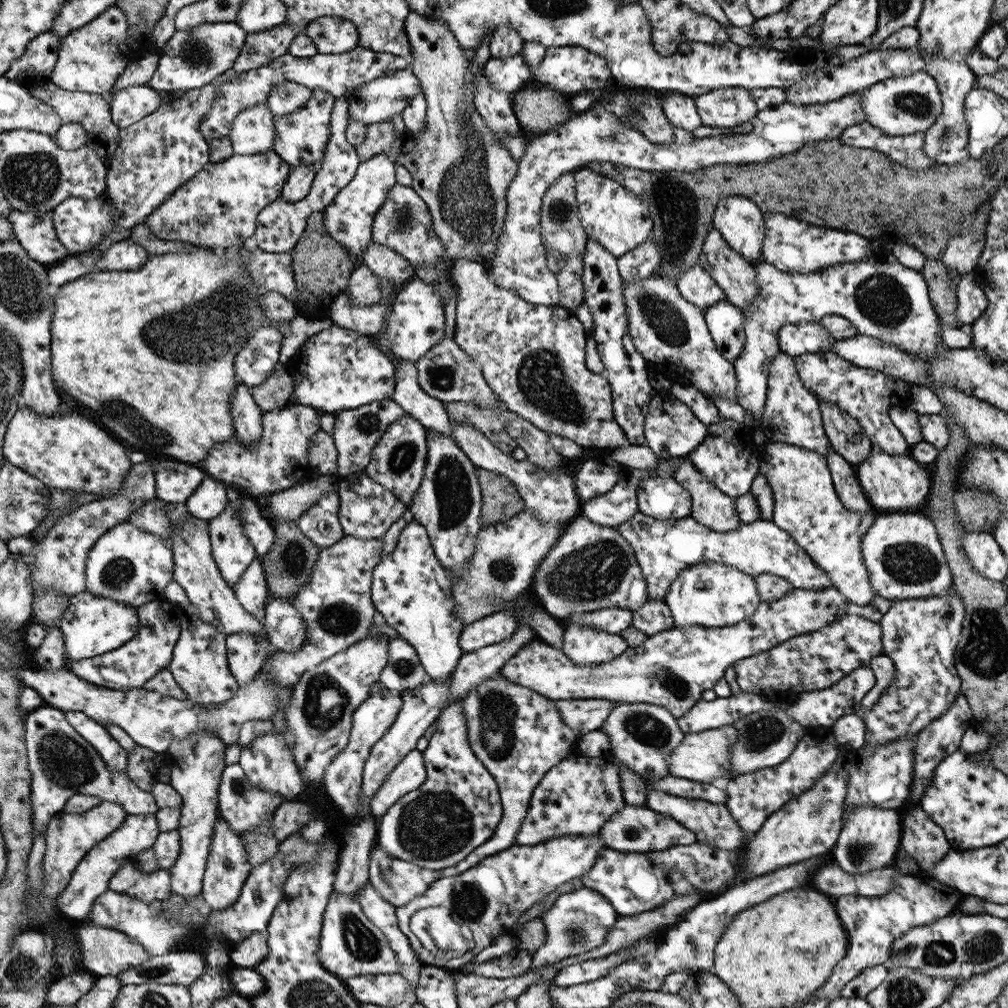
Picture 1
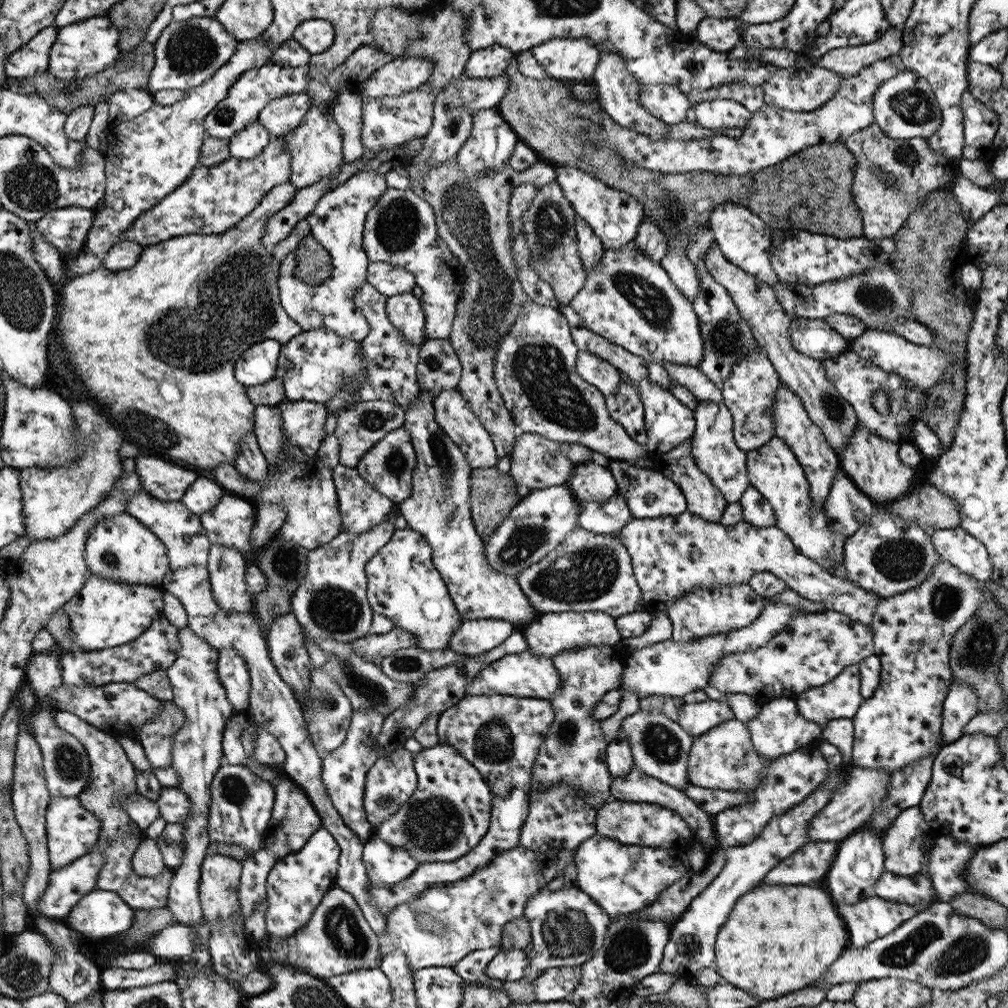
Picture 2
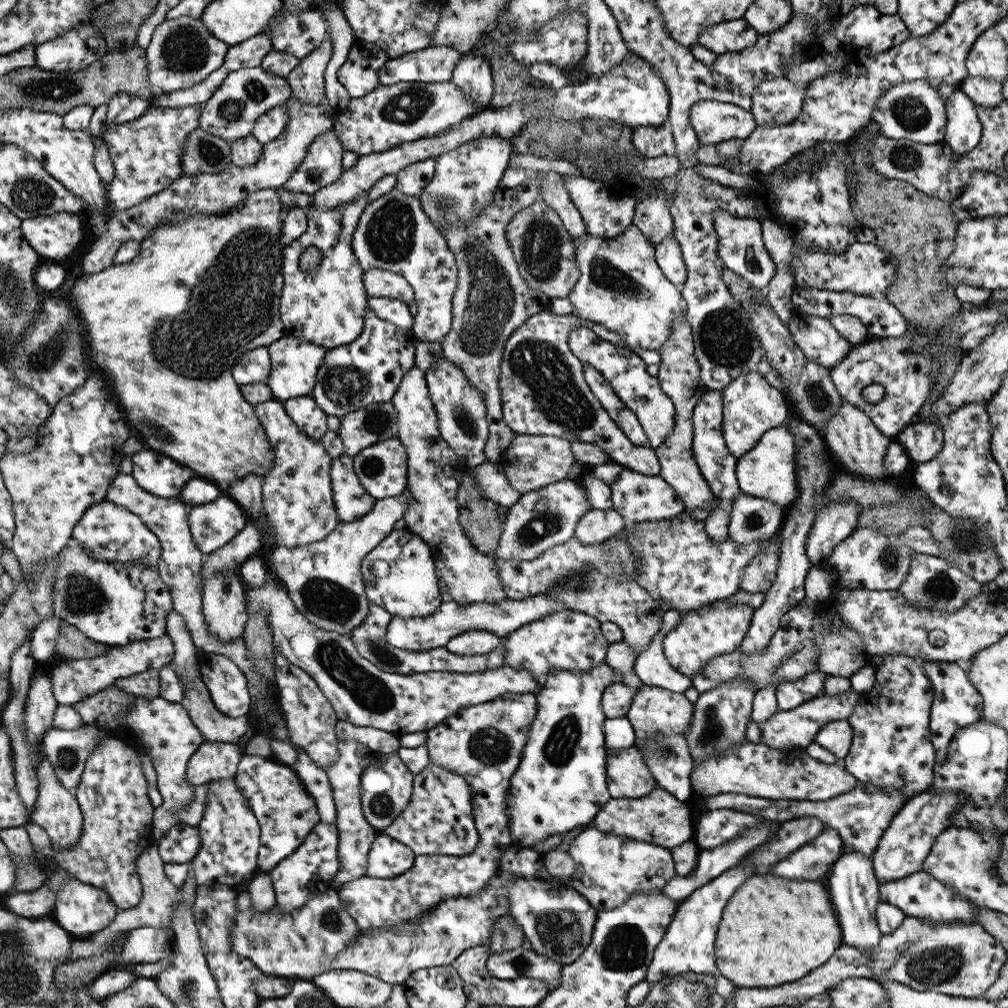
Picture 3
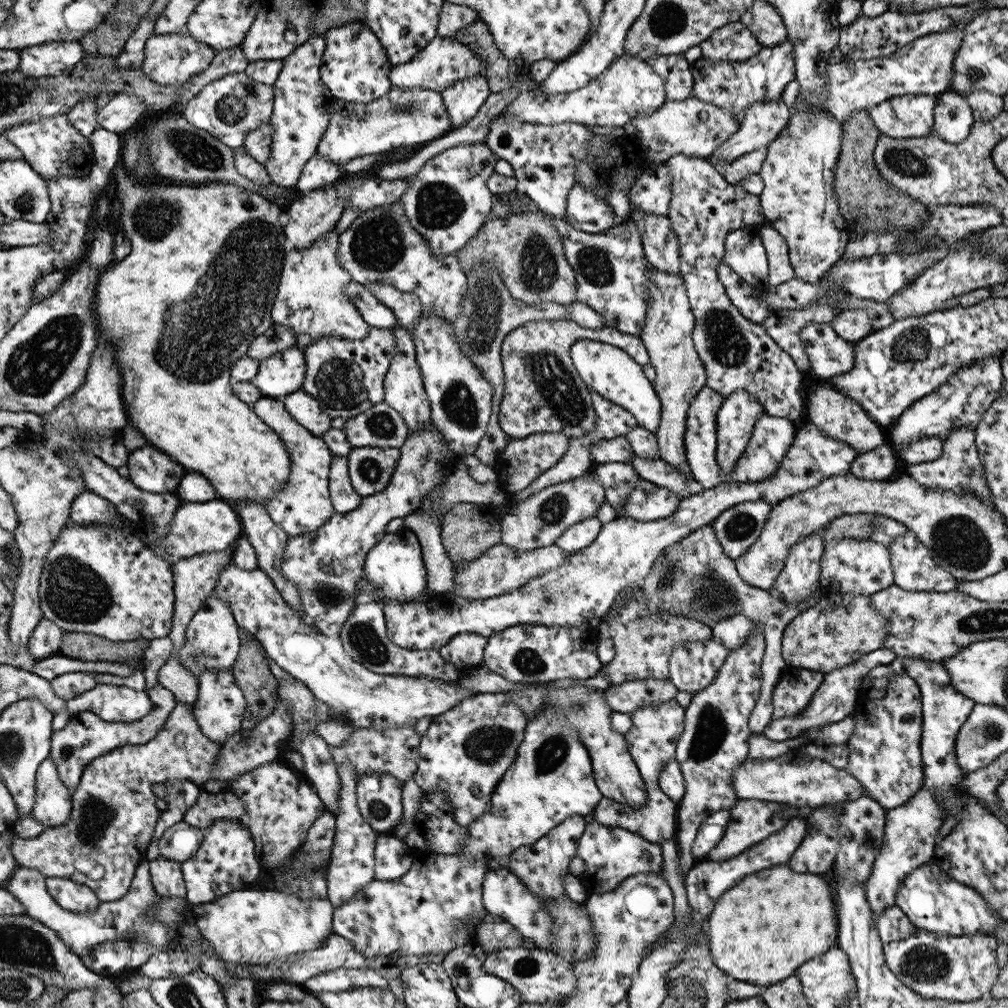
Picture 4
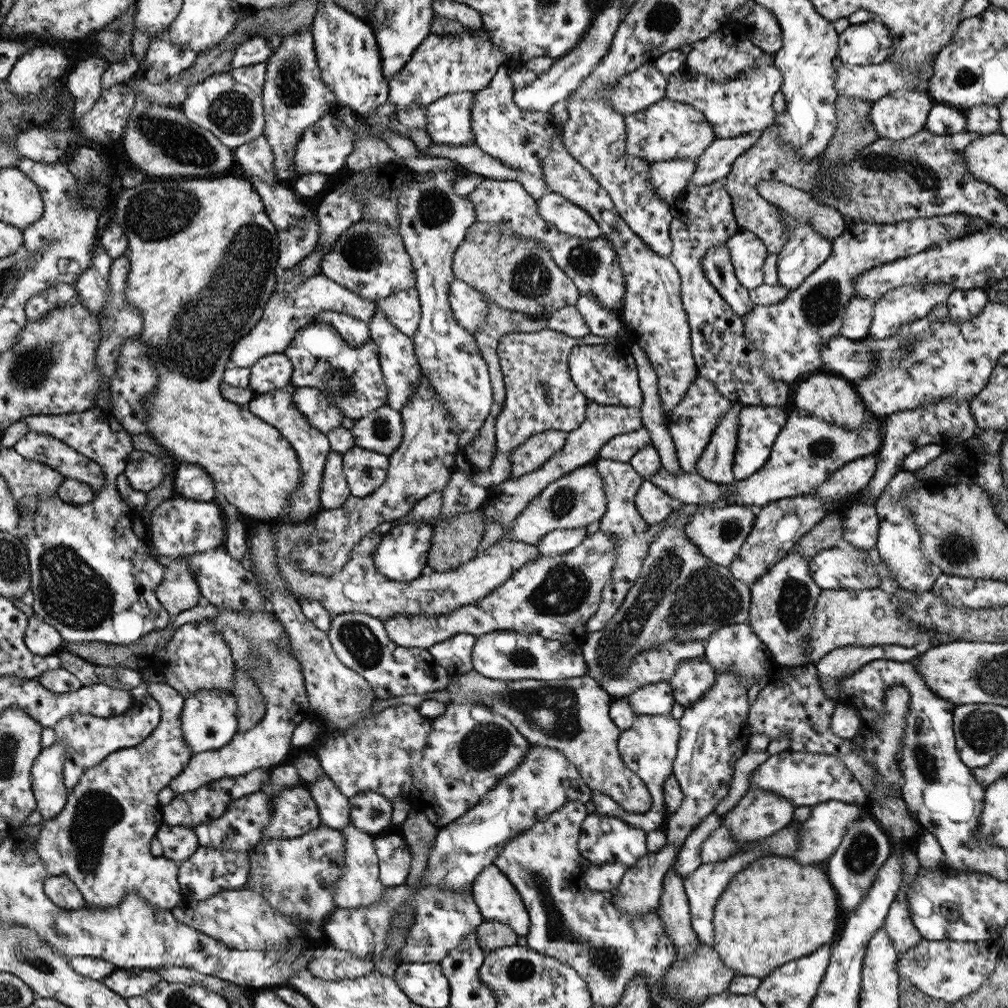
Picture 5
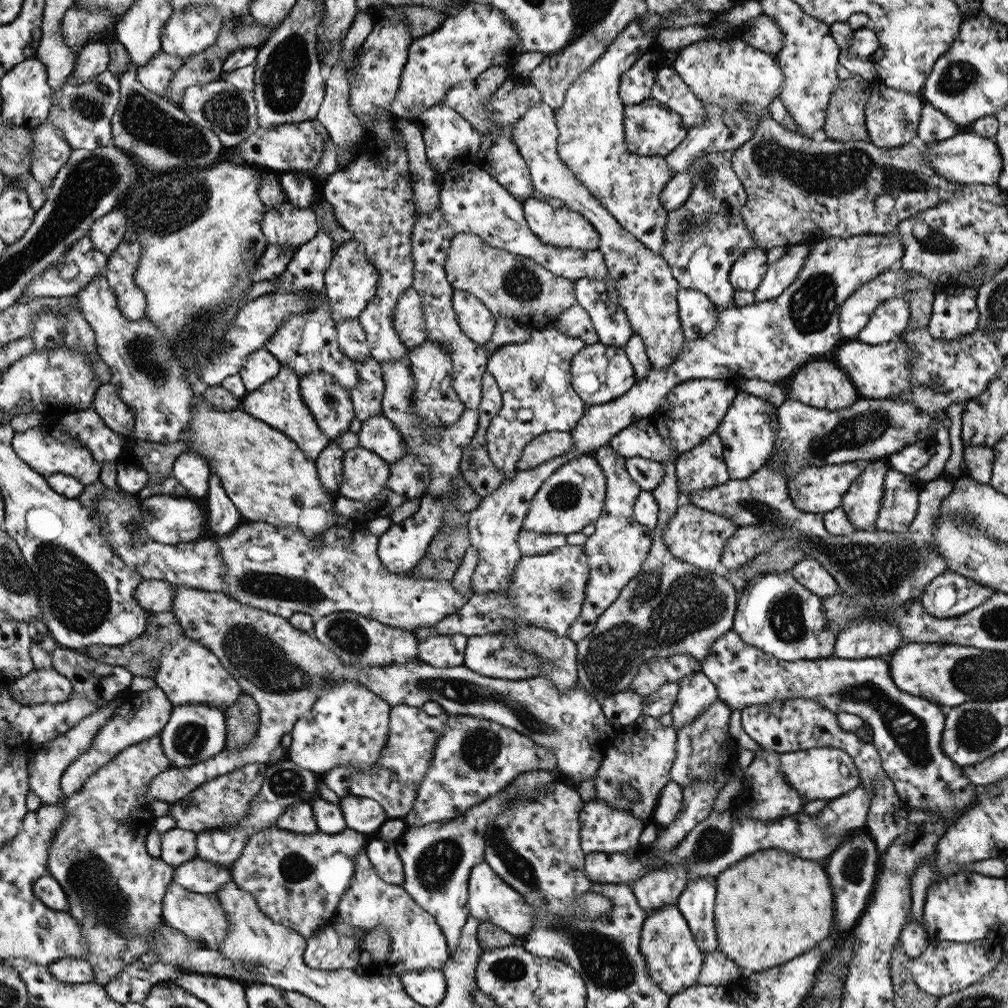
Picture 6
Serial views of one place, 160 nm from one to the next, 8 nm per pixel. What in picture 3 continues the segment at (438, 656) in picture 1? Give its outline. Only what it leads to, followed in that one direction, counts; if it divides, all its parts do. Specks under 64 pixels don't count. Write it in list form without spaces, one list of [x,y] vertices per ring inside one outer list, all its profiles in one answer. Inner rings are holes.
[[[408,528],[394,529],[370,558],[364,558],[361,570],[365,582],[370,582],[370,604],[376,603],[392,616],[428,618],[441,609],[444,598],[432,547]]]

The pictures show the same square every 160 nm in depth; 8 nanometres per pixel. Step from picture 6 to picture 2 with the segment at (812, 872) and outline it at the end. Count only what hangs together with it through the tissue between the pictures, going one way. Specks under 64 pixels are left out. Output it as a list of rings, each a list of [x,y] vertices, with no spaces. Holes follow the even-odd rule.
[[[762,882],[734,904],[726,924],[721,926],[715,940],[714,968],[723,982],[753,994],[760,1002],[774,1000],[812,985],[840,958],[848,945],[845,922],[824,890],[810,886],[770,886]]]

